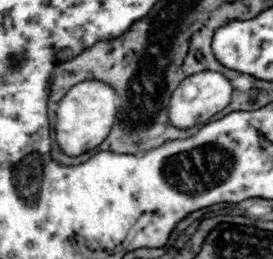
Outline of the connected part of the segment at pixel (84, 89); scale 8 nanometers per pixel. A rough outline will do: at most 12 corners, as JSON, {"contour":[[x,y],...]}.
{"contour":[[74,85],[56,111],[56,143],[78,157],[96,149],[116,117],[116,93]]}

